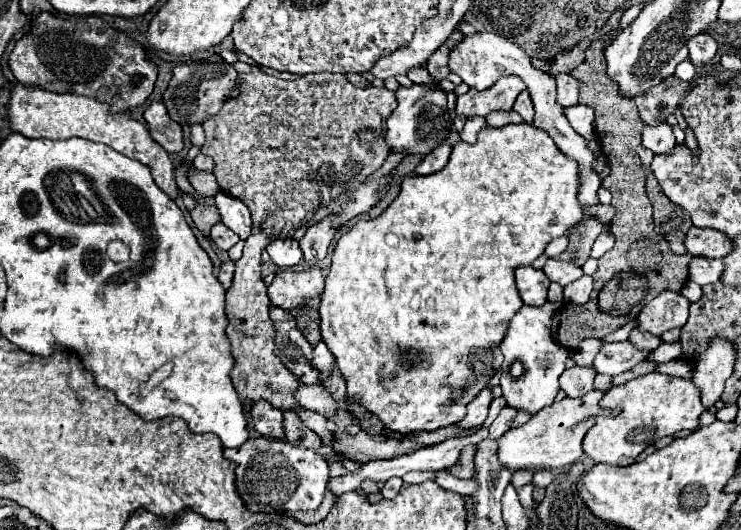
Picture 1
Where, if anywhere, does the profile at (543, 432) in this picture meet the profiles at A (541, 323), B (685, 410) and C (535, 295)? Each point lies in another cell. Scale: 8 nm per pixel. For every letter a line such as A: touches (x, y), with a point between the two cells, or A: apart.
A: touches (543, 408)
B: touches (595, 421)
C: apart

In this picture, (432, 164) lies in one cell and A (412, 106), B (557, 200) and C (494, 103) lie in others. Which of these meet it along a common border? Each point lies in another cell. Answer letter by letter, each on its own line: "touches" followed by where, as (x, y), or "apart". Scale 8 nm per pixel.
A: touches (434, 149)
B: touches (440, 169)
C: apart

